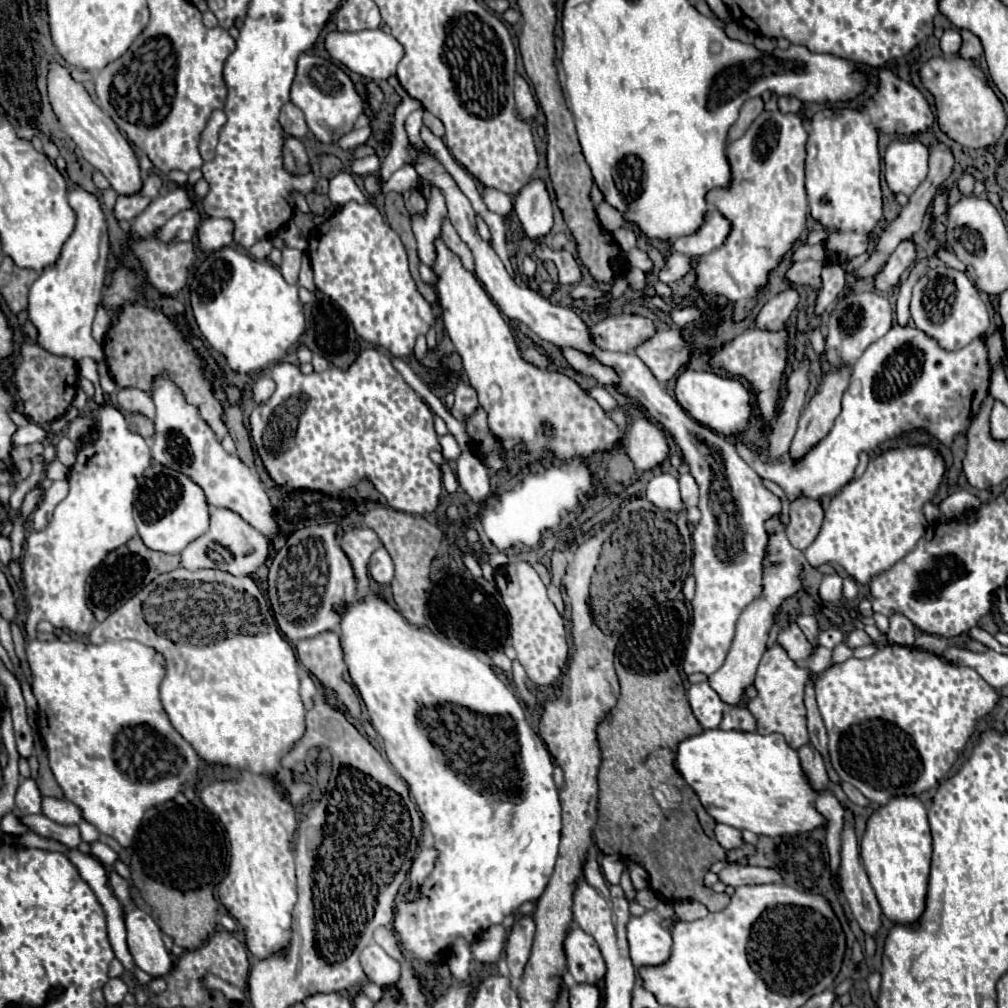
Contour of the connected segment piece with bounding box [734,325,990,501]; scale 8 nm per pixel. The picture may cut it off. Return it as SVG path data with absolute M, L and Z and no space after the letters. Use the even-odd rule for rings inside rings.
M894 325L890 331L872 343L850 373L848 389L842 397L842 411L836 417L832 431L806 453L804 459L794 463L770 463L762 461L748 445L742 441L734 443L736 453L760 475L778 483L788 499L796 499L800 495L822 499L824 495L836 495L842 485L846 485L854 477L854 469L858 465L858 455L874 453L884 441L896 439L908 431L922 429L938 443L950 447L956 435L966 435L970 423L978 415L978 373L980 373L980 405L988 395L990 387L990 361L988 361L988 347L986 335L974 339L964 349L946 351L942 349L936 339L928 337L918 327L902 327ZM896 351L914 351L920 357L920 373L908 385L888 383L882 385L882 369L890 355Z

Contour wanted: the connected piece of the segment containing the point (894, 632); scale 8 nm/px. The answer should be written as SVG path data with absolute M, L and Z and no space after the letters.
M904 615L890 617L890 631L888 631L890 645L912 645L914 643L914 625Z

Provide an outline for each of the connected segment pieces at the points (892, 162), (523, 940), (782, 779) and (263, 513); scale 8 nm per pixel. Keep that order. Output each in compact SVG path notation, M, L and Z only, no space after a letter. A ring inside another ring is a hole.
M916 139L892 141L884 157L884 177L890 191L910 197L928 173L928 149Z
M520 917L506 941L506 961L512 977L520 979L524 973L524 965L530 957L530 947L532 947L532 937L534 937L534 921L532 917Z
M702 731L678 745L674 765L716 823L770 837L812 831L824 823L814 809L818 793L806 783L798 753L778 733Z
M158 377L154 381L152 401L156 405L152 457L170 469L190 475L190 479L194 479L194 483L204 489L206 499L212 507L230 507L252 527L268 537L274 537L280 529L274 519L274 507L262 483L236 455L228 455L222 449L222 443L214 439L214 433L210 431L210 427L206 427L206 421L198 415L198 407L186 403L182 391L178 391L178 387L174 387L174 383L170 383L170 379L166 377Z

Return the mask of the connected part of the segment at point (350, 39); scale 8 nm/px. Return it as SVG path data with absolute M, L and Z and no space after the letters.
M374 29L374 31L330 31L324 37L324 49L330 53L330 57L338 59L340 63L344 63L350 71L372 79L372 81L382 81L388 79L390 75L396 73L396 65L398 59L402 57L402 45L392 37L386 35L382 29Z

